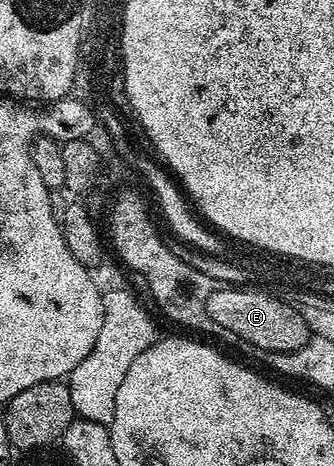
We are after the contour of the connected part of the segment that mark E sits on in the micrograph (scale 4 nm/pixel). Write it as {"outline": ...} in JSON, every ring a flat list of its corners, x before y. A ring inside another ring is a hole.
{"outline":[[218,287,207,300,210,316,226,329,227,334,238,335,252,347,268,351,294,352,304,347,312,336,301,308,257,287]]}

